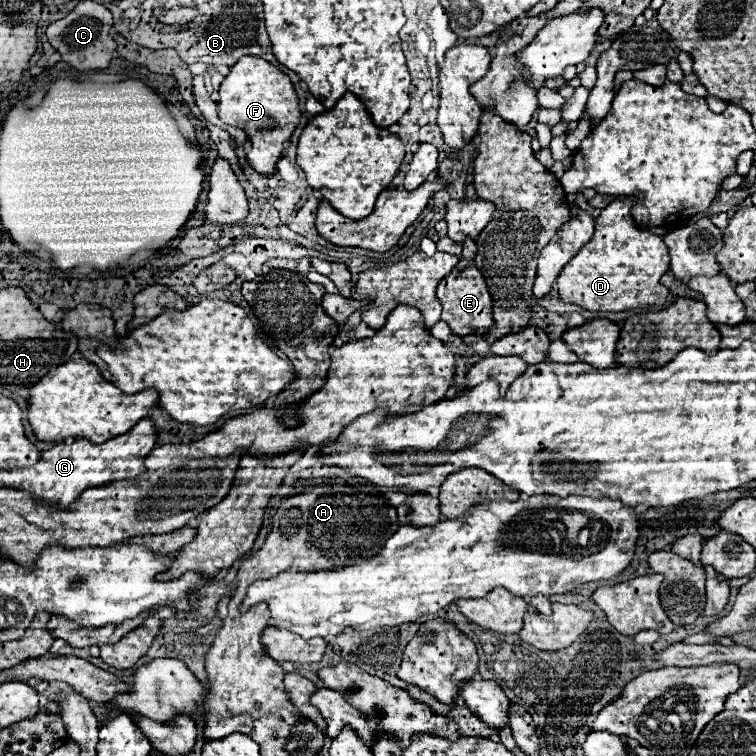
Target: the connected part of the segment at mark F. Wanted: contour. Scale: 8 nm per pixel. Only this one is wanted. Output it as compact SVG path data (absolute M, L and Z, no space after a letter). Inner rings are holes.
M246 56L230 68L230 74L220 84L218 118L228 126L236 126L246 132L252 142L252 150L246 154L250 166L256 172L270 176L276 172L276 162L282 158L284 142L292 136L300 122L298 96L284 72L262 58Z

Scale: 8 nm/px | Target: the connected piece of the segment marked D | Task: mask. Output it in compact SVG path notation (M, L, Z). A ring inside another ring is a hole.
M616 198L610 202L600 216L596 218L596 230L592 240L582 246L582 250L562 268L558 274L558 294L564 302L578 304L584 310L592 312L622 312L622 310L632 310L632 308L642 308L642 306L662 306L666 304L668 298L668 288L660 284L660 276L668 272L668 248L664 246L660 236L650 234L648 230L640 230L634 226L630 210L634 206L634 198Z

